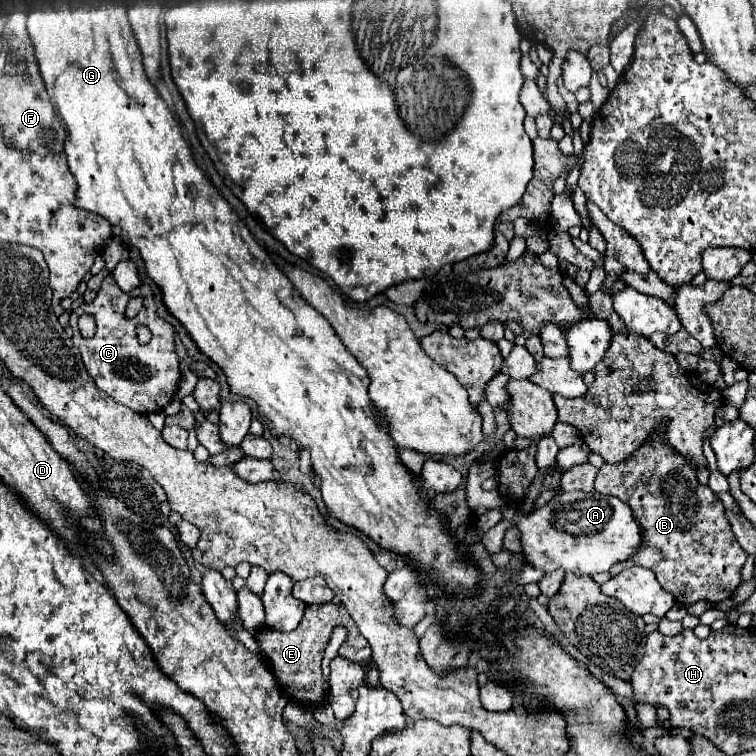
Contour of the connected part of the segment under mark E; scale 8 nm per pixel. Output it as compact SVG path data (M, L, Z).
M310 604L306 606L306 612L304 612L304 618L302 622L298 624L296 630L292 632L278 632L274 628L268 628L268 626L262 626L256 634L256 640L258 640L258 646L262 648L262 654L266 654L266 662L276 678L276 682L280 684L282 688L282 694L286 696L288 702L294 702L296 706L302 706L302 708L318 708L318 706L324 706L326 702L326 694L328 694L328 680L324 678L322 674L322 656L324 656L324 648L332 636L332 630L336 626L342 626L348 630L348 640L340 646L340 656L350 660L350 662L368 662L368 684L370 688L382 688L380 684L380 674L378 674L378 666L374 664L372 660L372 650L366 642L366 638L358 632L358 628L354 626L354 620L348 616L348 612L344 610L342 604Z

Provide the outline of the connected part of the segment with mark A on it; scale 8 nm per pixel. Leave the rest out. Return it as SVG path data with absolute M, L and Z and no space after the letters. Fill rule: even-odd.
M560 492L546 506L542 506L530 514L522 514L518 510L506 506L502 506L501 509L504 519L514 520L522 534L526 562L544 572L570 570L576 576L582 576L582 574L592 576L596 572L608 572L612 564L634 556L644 542L642 526L638 526L638 520L636 520L632 508L628 504L624 504L622 500L618 500L616 496L606 496L600 492Z

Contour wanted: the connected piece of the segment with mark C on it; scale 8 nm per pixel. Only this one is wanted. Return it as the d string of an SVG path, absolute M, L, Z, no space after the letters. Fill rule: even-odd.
M106 276L98 290L98 296L90 304L84 302L76 310L72 310L70 326L74 328L72 342L80 350L84 366L94 378L96 386L110 398L114 398L118 404L140 414L150 414L156 410L164 410L164 406L172 402L180 380L180 360L176 354L174 326L158 316L154 292L148 284L142 284L142 296L144 296L142 312L134 318L128 318L126 304L132 298L132 294L120 290L114 278ZM82 314L92 314L96 318L98 330L92 338L84 338L78 330L78 318ZM138 324L146 324L152 332L152 340L146 346L138 344L136 340Z

